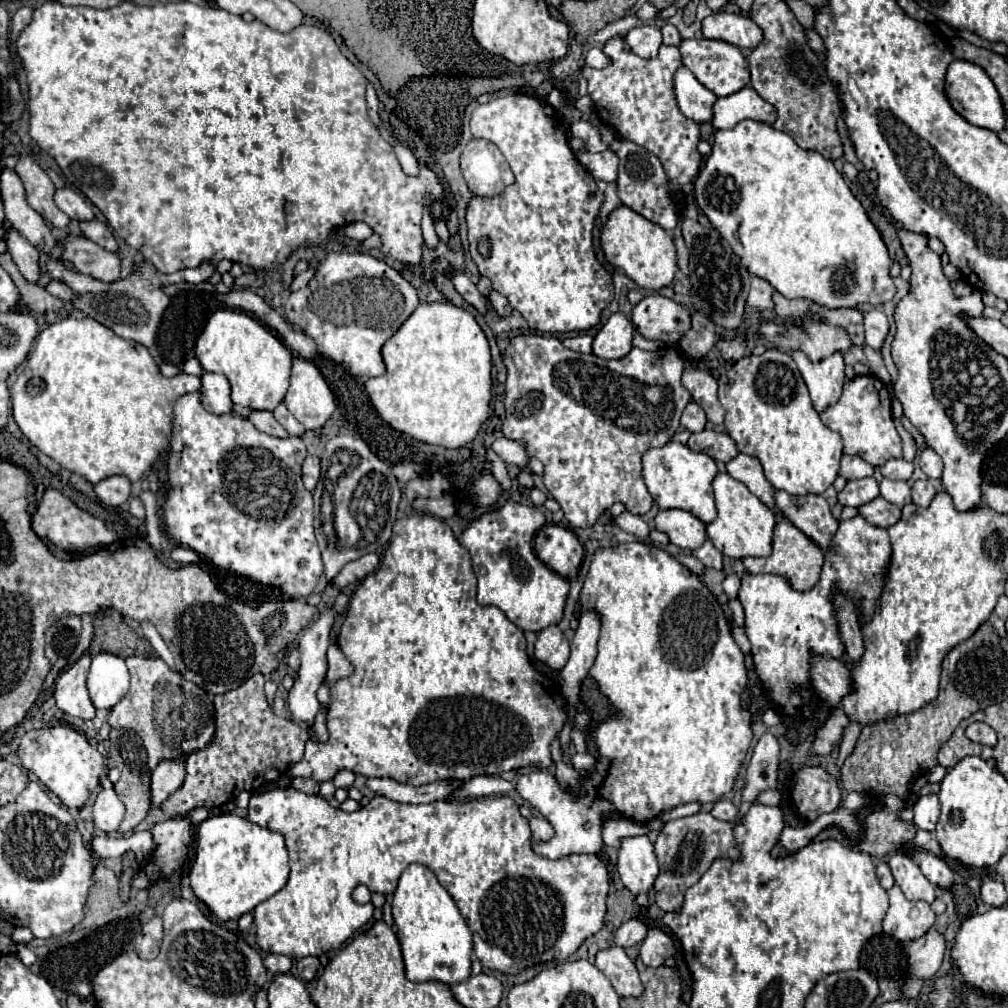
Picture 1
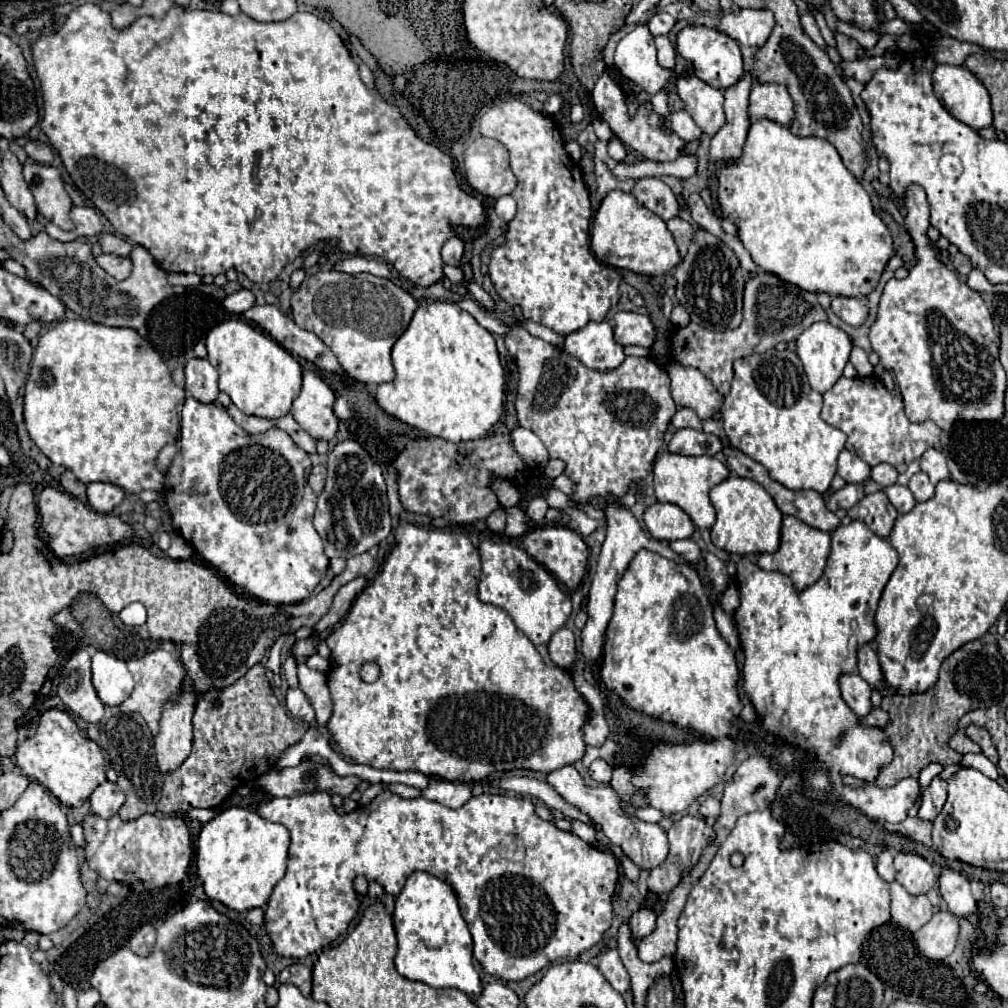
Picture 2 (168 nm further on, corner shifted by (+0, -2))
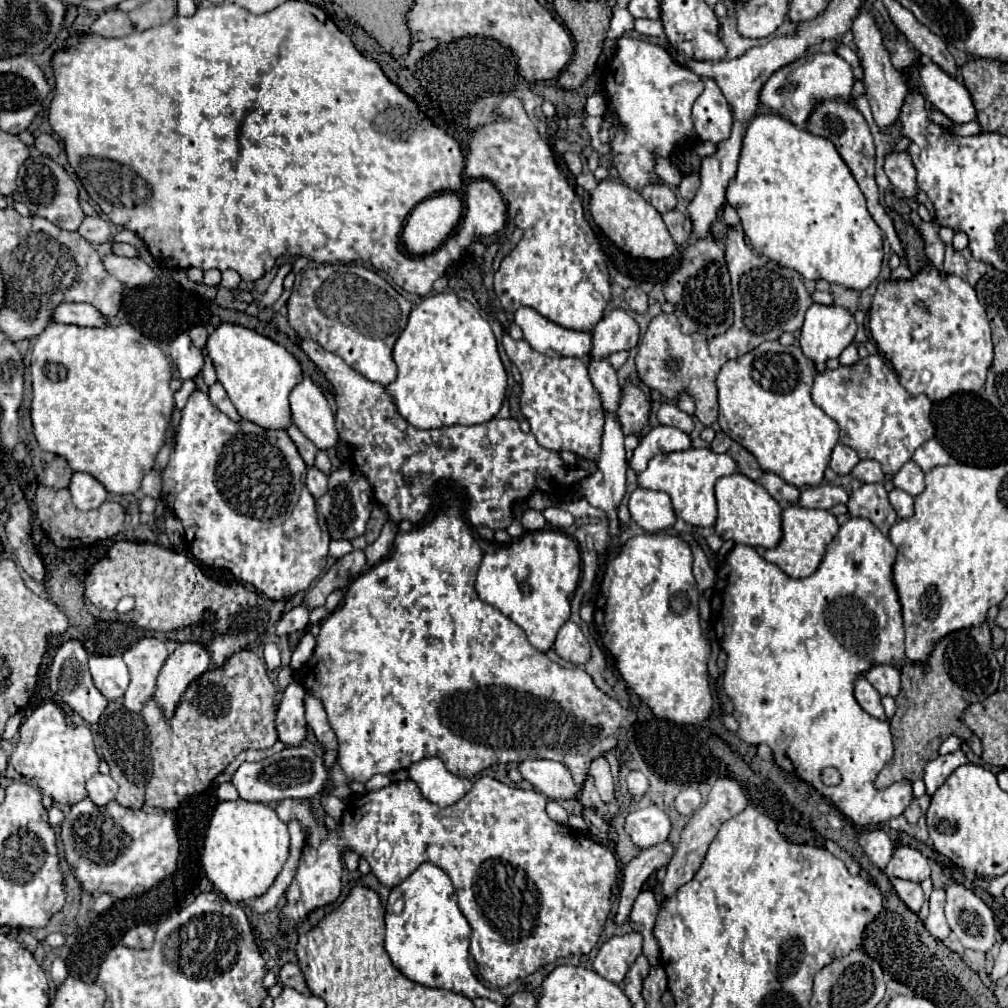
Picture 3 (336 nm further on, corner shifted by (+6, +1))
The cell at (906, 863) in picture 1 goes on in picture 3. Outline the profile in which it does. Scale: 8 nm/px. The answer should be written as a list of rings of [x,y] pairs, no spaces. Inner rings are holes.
[[[901,846],[895,850],[891,862],[885,868],[885,874],[889,878],[903,878],[903,880],[911,880],[911,882],[923,882],[925,878],[929,878],[931,868],[927,858],[909,846]]]

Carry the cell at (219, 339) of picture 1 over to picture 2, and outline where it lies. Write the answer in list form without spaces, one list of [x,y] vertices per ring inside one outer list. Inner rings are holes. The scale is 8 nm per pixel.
[[[227,319],[205,337],[207,359],[219,371],[219,389],[247,415],[279,419],[289,413],[301,389],[301,365],[263,331],[239,319]]]

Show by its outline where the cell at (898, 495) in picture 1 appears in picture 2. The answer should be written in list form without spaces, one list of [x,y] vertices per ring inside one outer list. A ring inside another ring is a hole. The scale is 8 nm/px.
[[[891,485],[885,489],[891,505],[897,509],[897,513],[907,513],[915,507],[915,499],[913,499],[913,493],[909,491],[909,487],[903,487],[903,485]]]

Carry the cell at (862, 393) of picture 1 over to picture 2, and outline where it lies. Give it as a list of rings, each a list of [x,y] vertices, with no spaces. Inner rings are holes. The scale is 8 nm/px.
[[[841,377],[827,393],[823,393],[821,419],[841,429],[847,435],[845,449],[865,459],[871,467],[879,463],[889,463],[893,467],[899,463],[911,463],[929,447],[939,445],[941,439],[939,427],[931,421],[921,425],[911,423],[903,411],[903,401],[893,397],[877,377]]]

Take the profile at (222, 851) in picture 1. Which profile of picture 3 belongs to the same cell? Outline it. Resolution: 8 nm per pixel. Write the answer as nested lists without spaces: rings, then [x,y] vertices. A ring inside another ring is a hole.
[[[243,798],[216,806],[203,844],[203,868],[213,886],[229,902],[249,902],[251,898],[263,896],[281,872],[287,856],[289,832],[275,808]]]

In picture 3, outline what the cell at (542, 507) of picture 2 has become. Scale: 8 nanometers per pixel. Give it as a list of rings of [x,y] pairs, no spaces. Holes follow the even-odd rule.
[[[527,510],[527,512],[523,514],[523,518],[521,518],[521,524],[523,524],[523,528],[525,528],[527,532],[535,532],[535,530],[543,530],[545,524],[547,524],[547,520],[543,518],[541,512],[537,512],[537,510]]]

